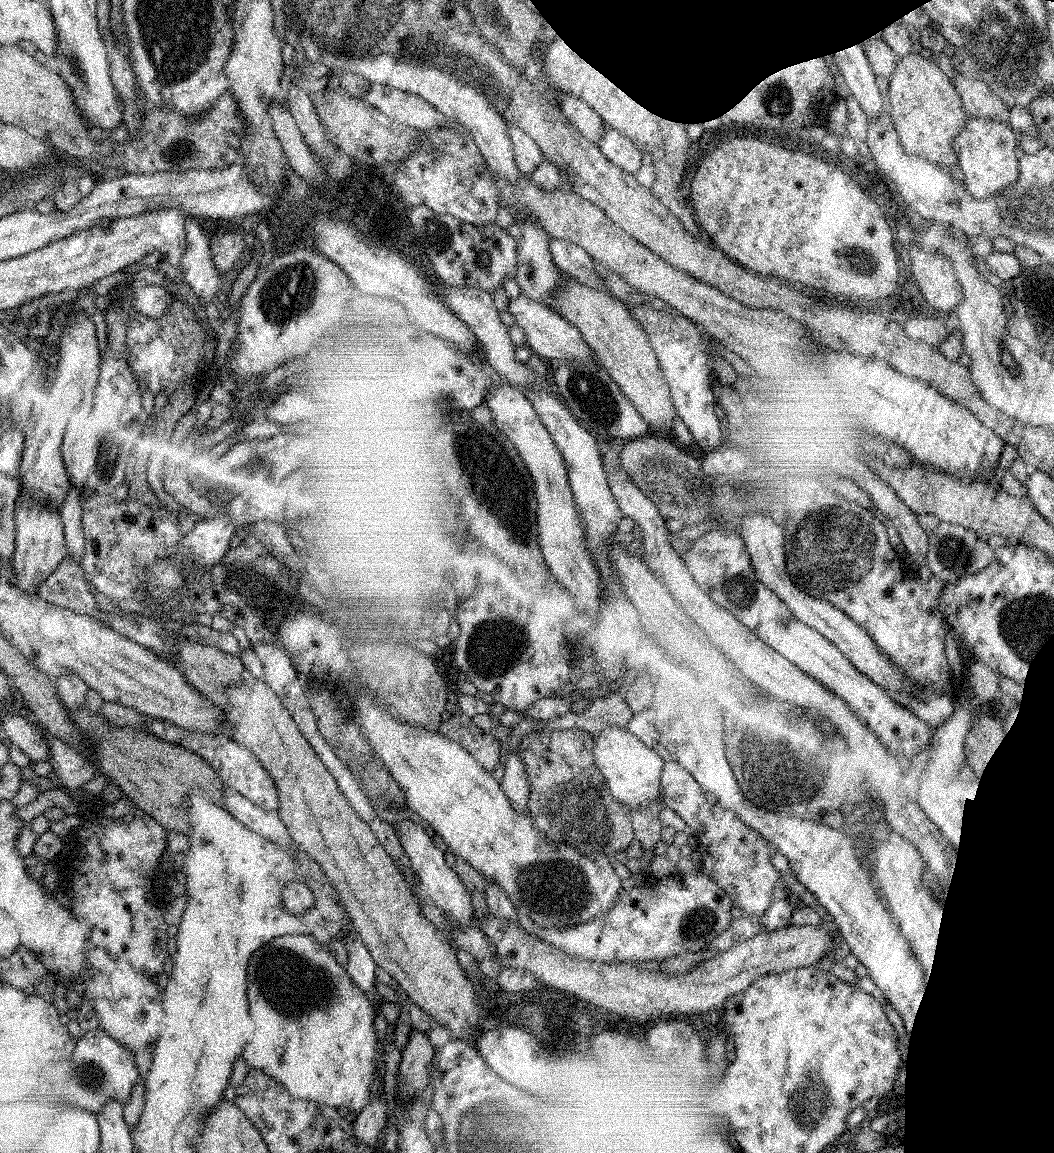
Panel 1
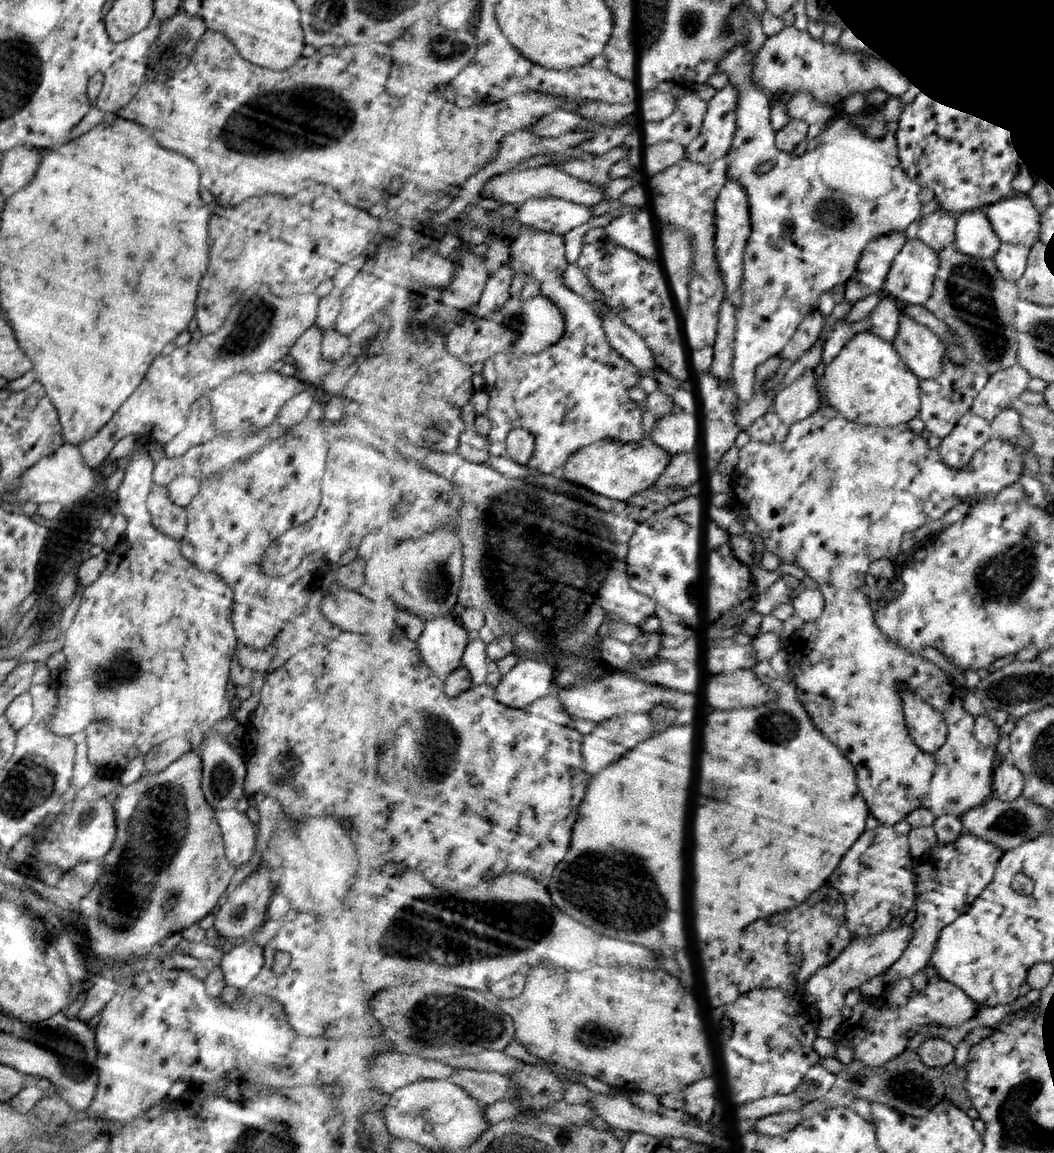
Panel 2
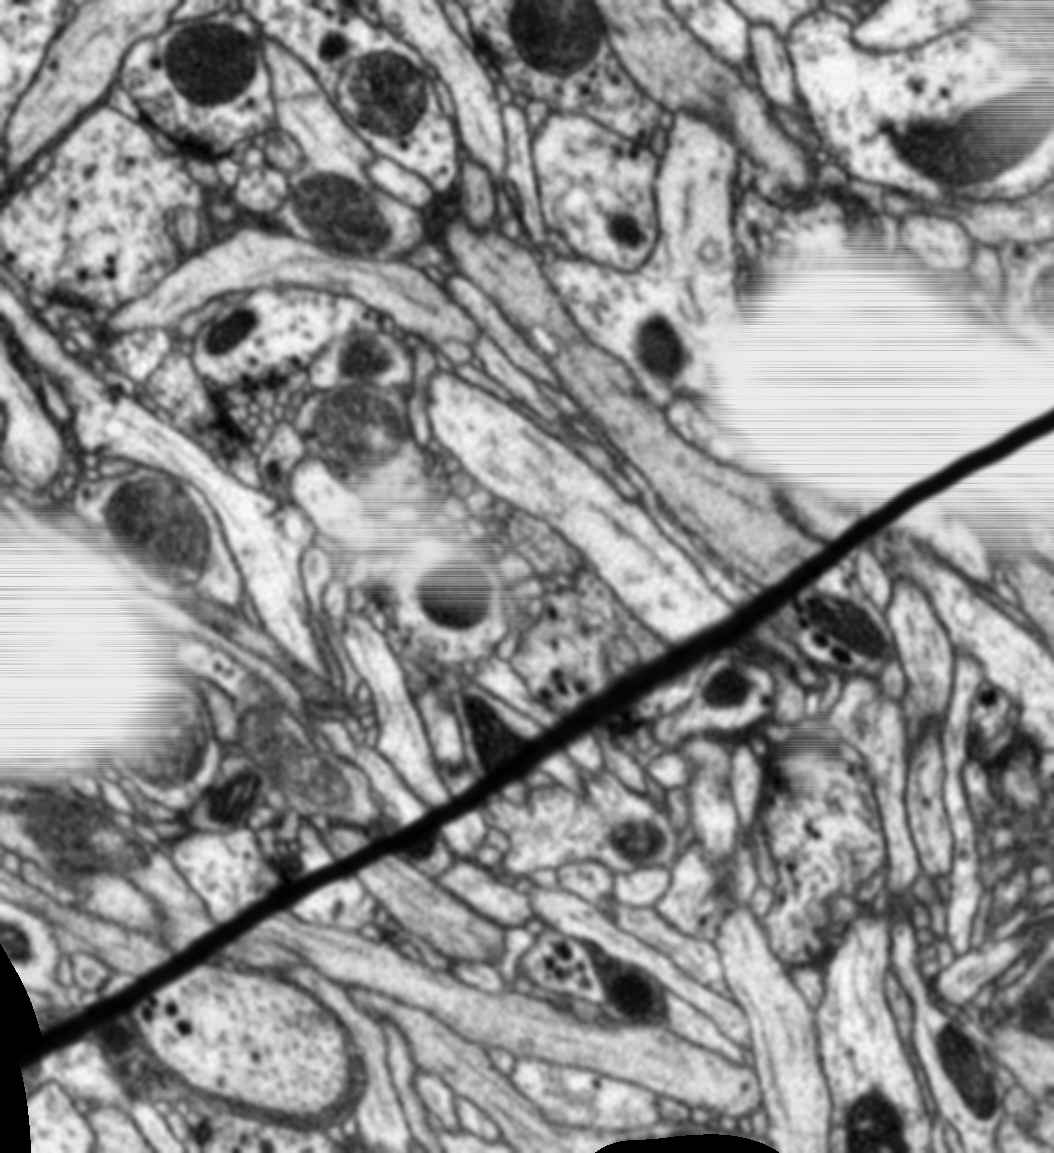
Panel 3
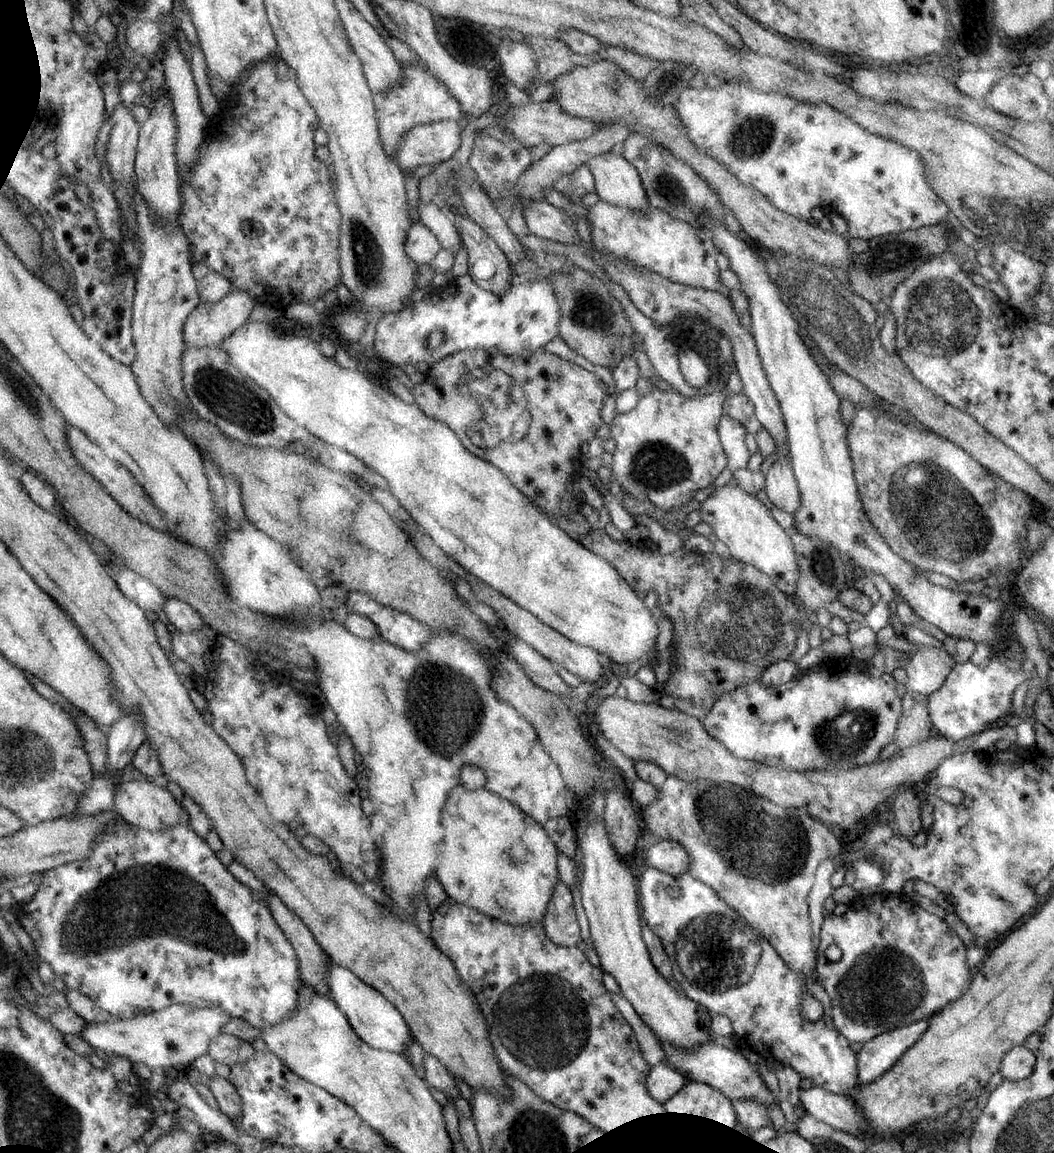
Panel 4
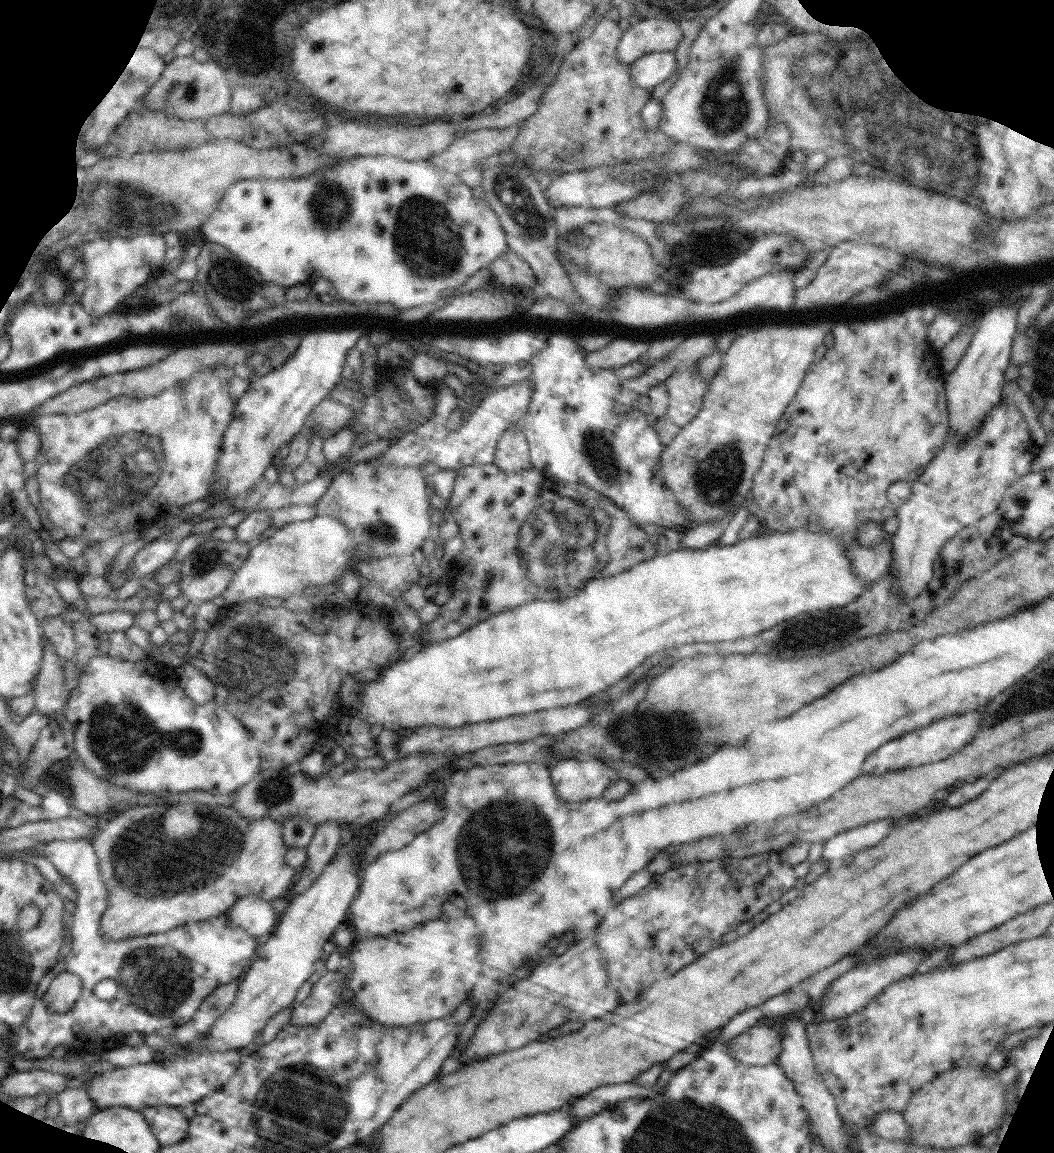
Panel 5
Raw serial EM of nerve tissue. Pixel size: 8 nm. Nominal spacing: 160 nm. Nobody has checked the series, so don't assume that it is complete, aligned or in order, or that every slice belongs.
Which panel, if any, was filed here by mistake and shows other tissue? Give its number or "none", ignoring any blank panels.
2

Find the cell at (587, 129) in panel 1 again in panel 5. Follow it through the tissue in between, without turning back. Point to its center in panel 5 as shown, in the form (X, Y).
(652, 71)

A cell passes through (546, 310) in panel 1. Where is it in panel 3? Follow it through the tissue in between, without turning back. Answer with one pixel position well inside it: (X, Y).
(470, 882)

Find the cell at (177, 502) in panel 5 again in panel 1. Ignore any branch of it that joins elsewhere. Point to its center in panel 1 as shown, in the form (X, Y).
(787, 759)

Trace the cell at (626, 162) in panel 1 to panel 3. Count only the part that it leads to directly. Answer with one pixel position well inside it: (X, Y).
(436, 1094)

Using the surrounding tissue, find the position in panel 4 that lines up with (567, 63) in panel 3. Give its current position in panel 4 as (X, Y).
(531, 990)

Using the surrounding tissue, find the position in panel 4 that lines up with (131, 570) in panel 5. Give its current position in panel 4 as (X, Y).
(889, 584)

